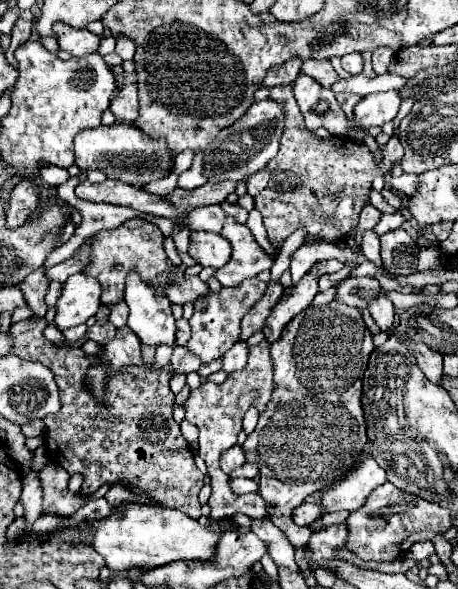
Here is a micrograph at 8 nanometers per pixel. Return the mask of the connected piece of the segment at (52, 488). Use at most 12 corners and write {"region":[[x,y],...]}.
{"region":[[56,463],[40,471],[42,513],[70,517],[86,501]]}

